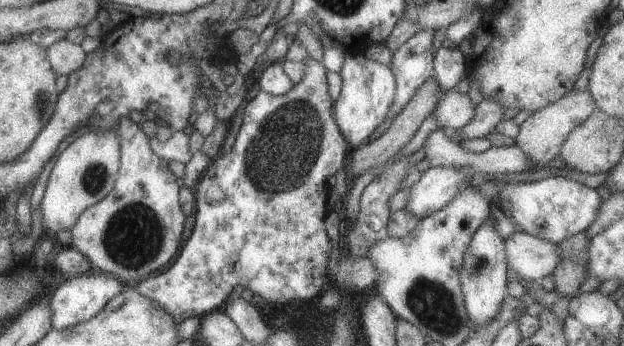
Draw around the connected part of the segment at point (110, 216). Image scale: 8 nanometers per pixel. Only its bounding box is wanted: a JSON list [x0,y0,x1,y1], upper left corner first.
[71,116,186,284]

